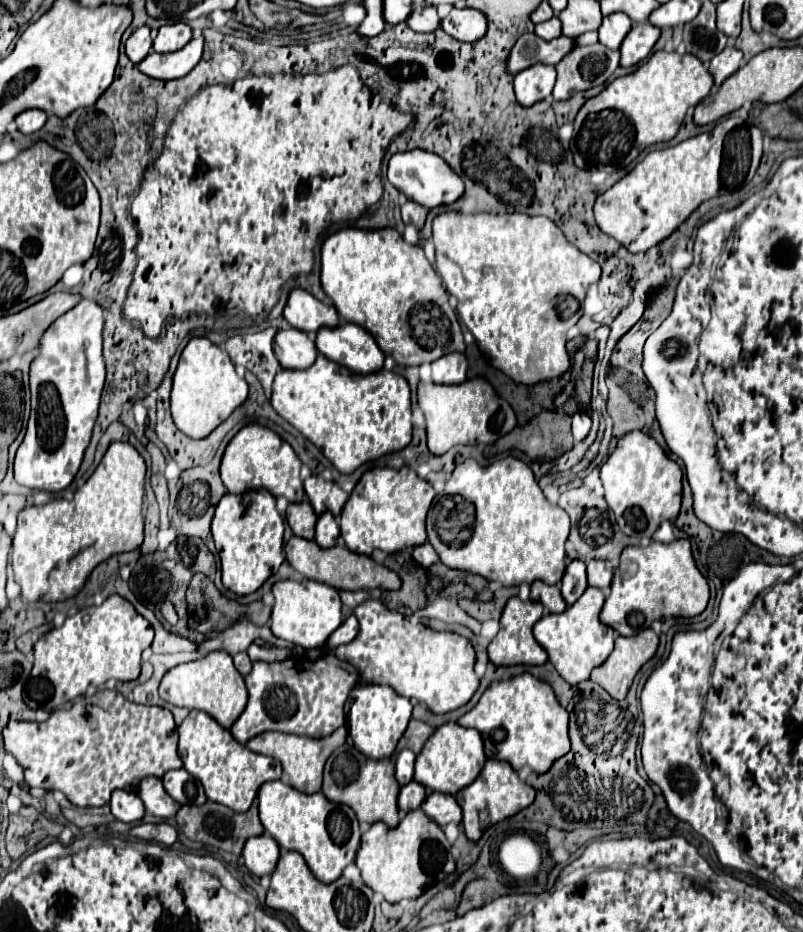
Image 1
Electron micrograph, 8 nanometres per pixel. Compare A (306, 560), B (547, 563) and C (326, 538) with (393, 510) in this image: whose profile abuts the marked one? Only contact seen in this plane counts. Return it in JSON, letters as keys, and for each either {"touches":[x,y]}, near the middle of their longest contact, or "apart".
{"A":{"touches":[357,552]},"B":{"touches":[429,508]},"C":{"touches":[339,525]}}

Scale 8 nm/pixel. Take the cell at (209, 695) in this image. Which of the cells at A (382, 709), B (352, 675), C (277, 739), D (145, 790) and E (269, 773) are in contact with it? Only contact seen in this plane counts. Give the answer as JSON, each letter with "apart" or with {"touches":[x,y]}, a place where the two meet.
{"A":"apart","B":{"touches":[246,702]},"C":"apart","D":"apart","E":{"touches":[211,716]}}

